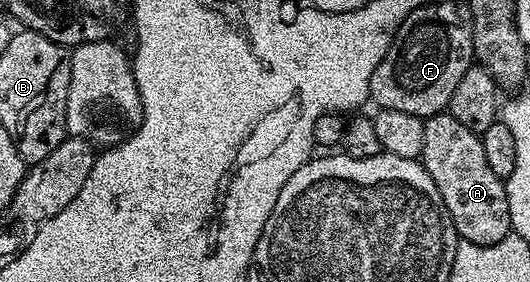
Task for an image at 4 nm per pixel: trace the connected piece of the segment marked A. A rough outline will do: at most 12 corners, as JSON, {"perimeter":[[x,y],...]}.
{"perimeter":[[424,122],[420,162],[459,240],[511,234],[506,185],[479,132]]}

